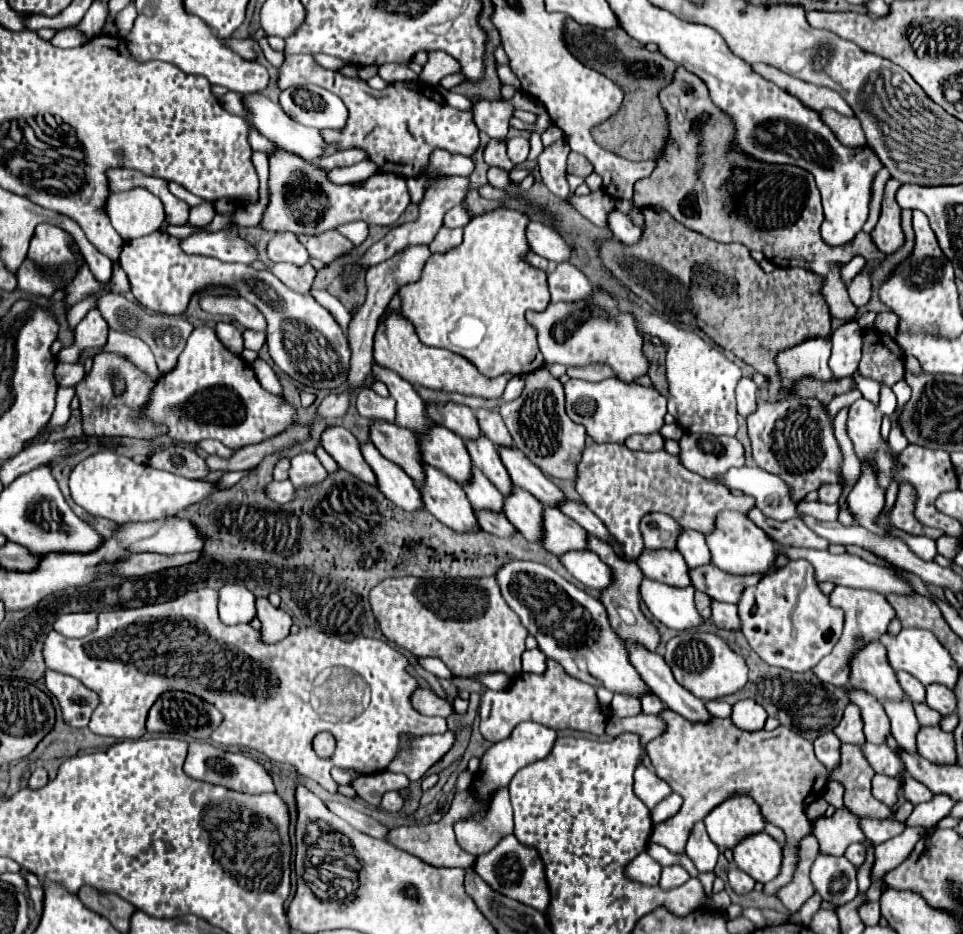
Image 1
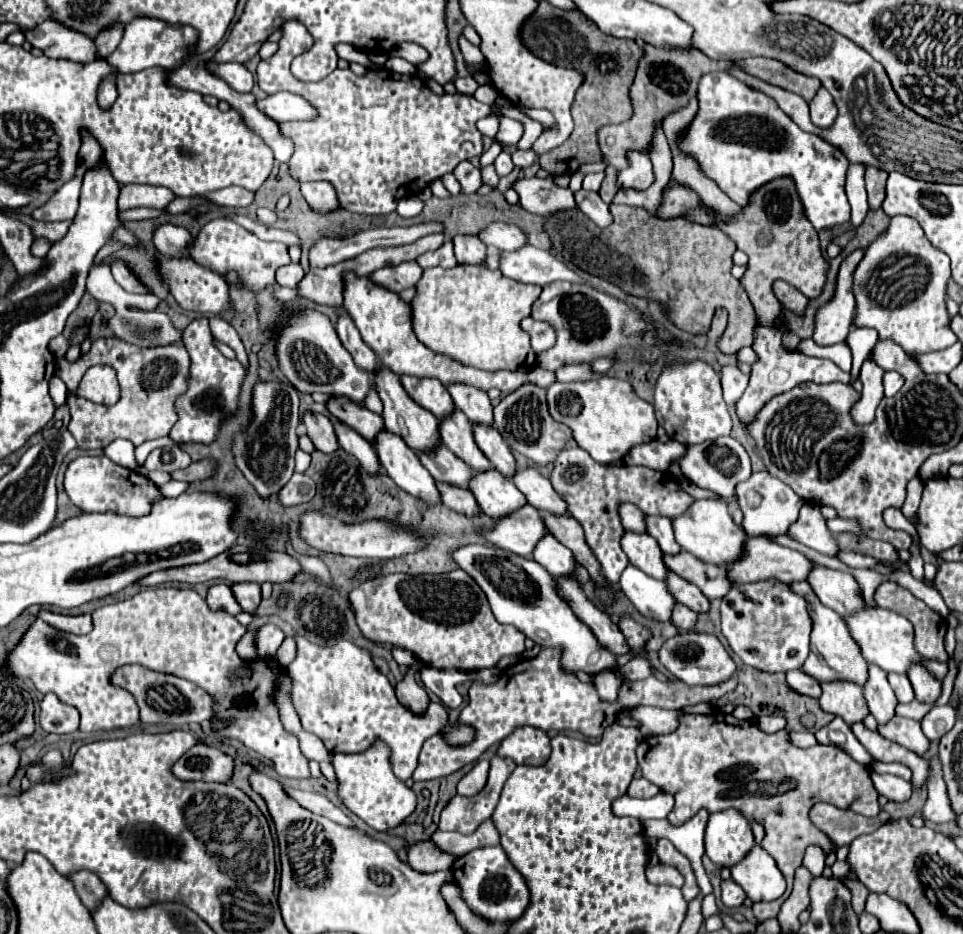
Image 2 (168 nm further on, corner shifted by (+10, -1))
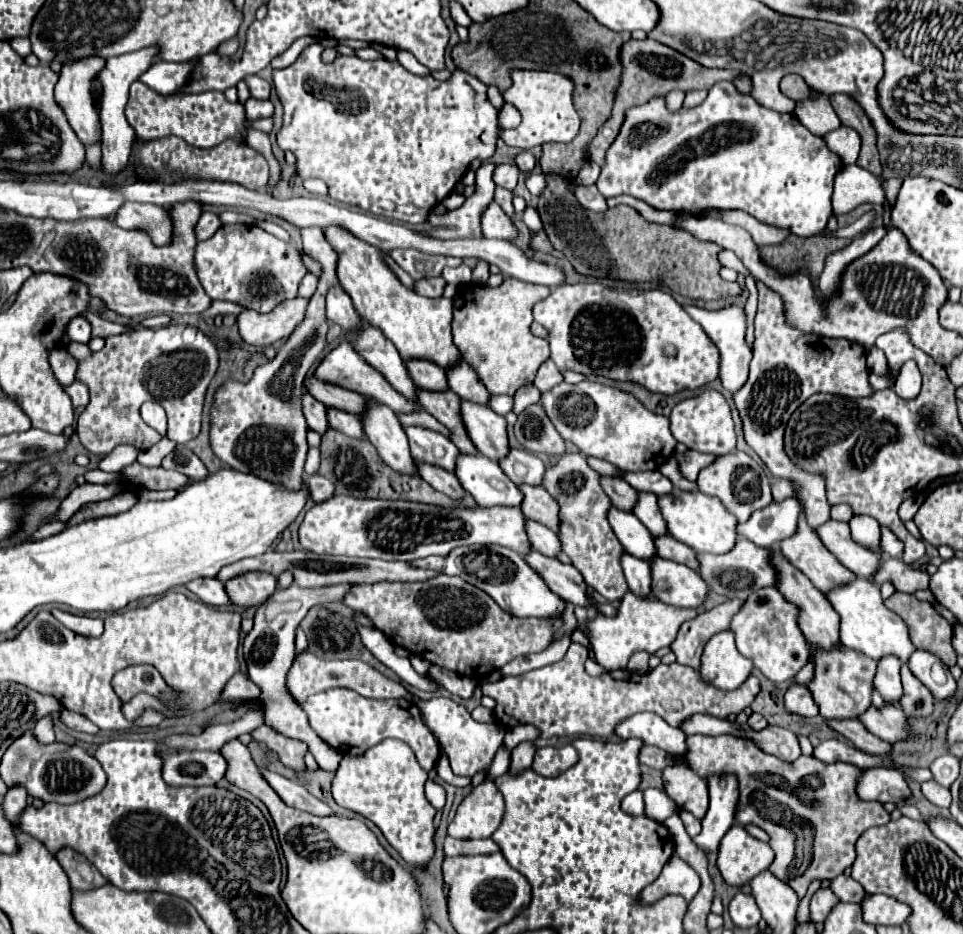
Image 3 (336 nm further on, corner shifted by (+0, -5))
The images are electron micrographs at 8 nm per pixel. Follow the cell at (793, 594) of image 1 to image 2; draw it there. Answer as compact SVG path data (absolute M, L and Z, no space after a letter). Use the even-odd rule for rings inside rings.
M776 579L732 587L720 605L722 635L730 649L750 667L768 673L800 669L810 651L812 619L806 601Z

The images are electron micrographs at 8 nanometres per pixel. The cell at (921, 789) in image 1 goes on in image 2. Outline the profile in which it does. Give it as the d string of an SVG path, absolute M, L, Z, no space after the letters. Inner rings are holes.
M870 771L870 779L874 783L874 789L888 797L890 801L908 801L910 793L912 793L912 785L908 781L904 781L902 777L896 775L880 775L876 771Z

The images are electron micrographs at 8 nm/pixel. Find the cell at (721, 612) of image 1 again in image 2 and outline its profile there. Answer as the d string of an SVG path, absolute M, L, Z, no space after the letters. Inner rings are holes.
M668 571L664 583L666 583L666 587L670 589L672 597L674 597L678 603L690 607L692 611L704 613L704 611L710 609L710 601L702 595L702 591L700 591L694 583L678 577L674 571Z

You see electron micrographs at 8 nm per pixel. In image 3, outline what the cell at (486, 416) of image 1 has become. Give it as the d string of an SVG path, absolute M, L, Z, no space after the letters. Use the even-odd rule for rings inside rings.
M466 361L460 363L460 369L452 369L452 373L446 373L446 375L448 375L450 389L462 401L472 401L472 403L478 403L478 405L488 405L492 395L488 393L488 389L484 387L484 383L476 375L476 371L472 371L468 367Z

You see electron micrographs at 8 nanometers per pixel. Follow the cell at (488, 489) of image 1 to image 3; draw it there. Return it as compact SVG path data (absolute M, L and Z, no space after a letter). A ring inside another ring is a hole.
M406 427L404 431L410 441L412 457L416 457L416 461L442 467L450 473L456 471L458 449L446 435L440 435L424 427Z

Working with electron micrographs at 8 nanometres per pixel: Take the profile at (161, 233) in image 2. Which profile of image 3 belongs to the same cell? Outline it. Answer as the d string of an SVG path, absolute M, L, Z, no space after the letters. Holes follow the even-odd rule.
M122 205L116 213L116 225L122 229L138 229L148 233L156 245L170 245L174 221L164 207L156 205Z

